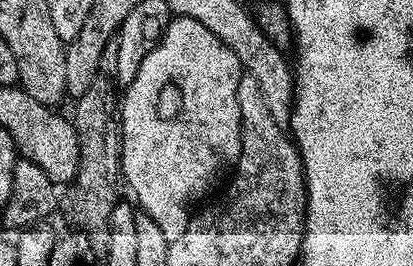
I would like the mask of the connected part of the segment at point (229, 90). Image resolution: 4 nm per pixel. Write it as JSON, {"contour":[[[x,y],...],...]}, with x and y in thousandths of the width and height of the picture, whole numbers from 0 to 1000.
{"contour":[[[419,60],[385,165],[337,248],[327,301],[300,335],[303,368],[298,353],[288,383],[293,665],[300,695],[322,711],[329,771],[349,805],[366,812],[375,842],[385,842],[409,914],[433,902],[433,887],[453,872],[462,816],[458,774],[475,778],[484,744],[504,748],[504,729],[525,695],[538,695],[535,665],[545,650],[552,658],[586,590],[579,421],[586,274],[579,211],[569,211],[569,195],[559,195],[559,180],[550,180],[550,165],[521,135],[511,105],[501,105],[501,90],[470,68]]]}

